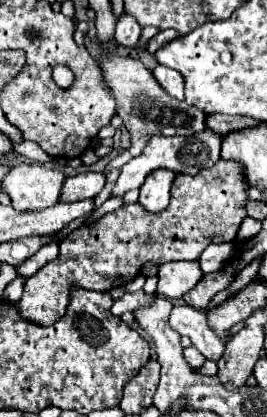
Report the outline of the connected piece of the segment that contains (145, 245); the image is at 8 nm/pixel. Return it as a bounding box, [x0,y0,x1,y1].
[16,158,248,326]

